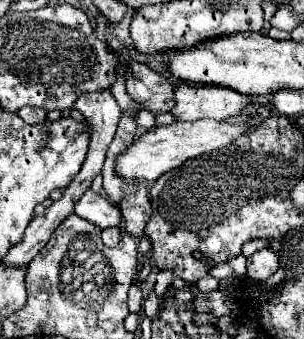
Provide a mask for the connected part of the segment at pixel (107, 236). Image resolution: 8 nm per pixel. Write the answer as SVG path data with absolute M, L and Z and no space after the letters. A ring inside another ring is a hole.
M105 228L101 232L101 238L105 246L117 246L121 240L121 228Z

